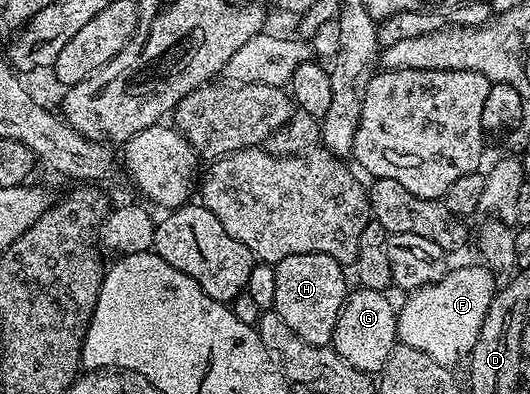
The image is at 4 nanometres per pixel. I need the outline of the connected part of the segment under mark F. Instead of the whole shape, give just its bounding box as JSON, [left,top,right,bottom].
[396,264,497,366]

